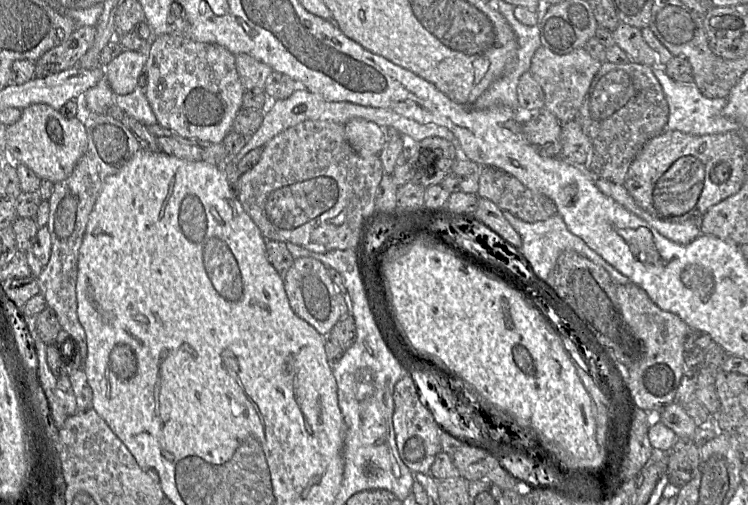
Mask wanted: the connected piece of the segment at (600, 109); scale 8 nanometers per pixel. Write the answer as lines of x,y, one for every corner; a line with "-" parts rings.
603,62
574,119
581,125
592,144
591,157
584,168
595,178
624,184
629,167
642,148
652,138
667,130
668,117
669,105
652,67
635,62

